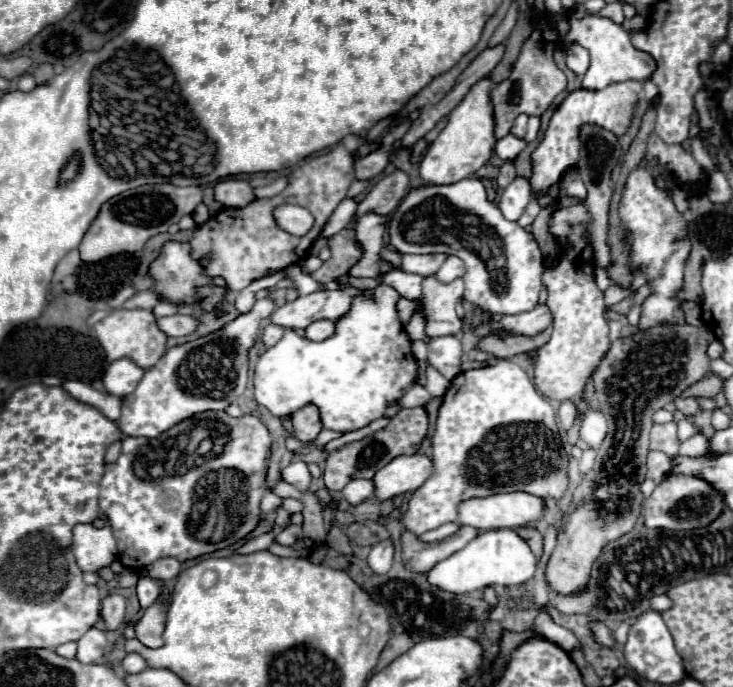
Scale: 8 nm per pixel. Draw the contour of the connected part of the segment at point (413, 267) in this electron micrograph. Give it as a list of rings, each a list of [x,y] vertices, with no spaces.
[[[444,253],[404,255],[404,271],[406,273],[418,273],[422,277],[428,277],[428,275],[434,275],[444,261],[446,261],[446,255]]]

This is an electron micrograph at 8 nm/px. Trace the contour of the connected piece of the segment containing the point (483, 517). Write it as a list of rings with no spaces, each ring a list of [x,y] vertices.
[[[530,493],[490,495],[486,499],[468,499],[458,507],[458,523],[478,531],[488,529],[518,529],[526,527],[544,515],[544,501]]]

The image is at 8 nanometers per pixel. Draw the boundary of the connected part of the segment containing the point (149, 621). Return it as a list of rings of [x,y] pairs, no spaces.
[[[164,587],[158,595],[158,599],[144,611],[144,615],[138,619],[138,623],[134,625],[134,633],[136,639],[150,649],[158,649],[164,645],[162,633],[166,627],[166,619],[168,619],[168,597],[170,591]]]

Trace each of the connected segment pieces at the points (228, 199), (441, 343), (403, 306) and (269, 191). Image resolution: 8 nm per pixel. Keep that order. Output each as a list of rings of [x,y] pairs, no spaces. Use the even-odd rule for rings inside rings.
[[[224,179],[214,185],[214,199],[218,203],[222,203],[224,207],[240,209],[240,207],[246,207],[248,203],[252,203],[256,199],[256,195],[248,181]]]
[[[446,335],[446,337],[434,337],[428,343],[428,363],[440,371],[446,379],[454,379],[460,369],[460,357],[462,357],[462,345],[458,337]]]
[[[400,299],[400,303],[398,303],[398,315],[400,315],[400,319],[404,321],[404,323],[408,323],[408,319],[412,317],[412,313],[414,313],[414,309],[418,307],[418,303],[416,301],[408,301],[408,299]]]
[[[282,175],[282,177],[278,177],[274,183],[256,189],[256,195],[258,195],[258,197],[274,197],[274,195],[278,195],[286,185],[288,185],[288,177]]]

